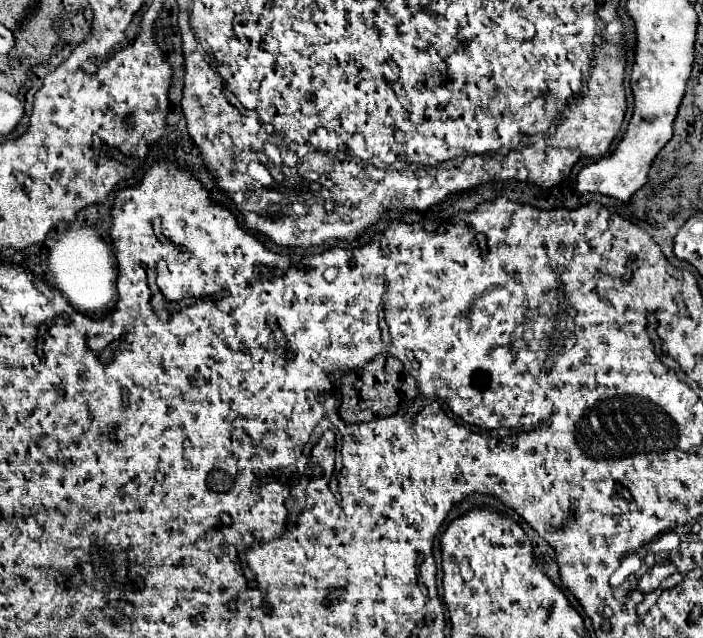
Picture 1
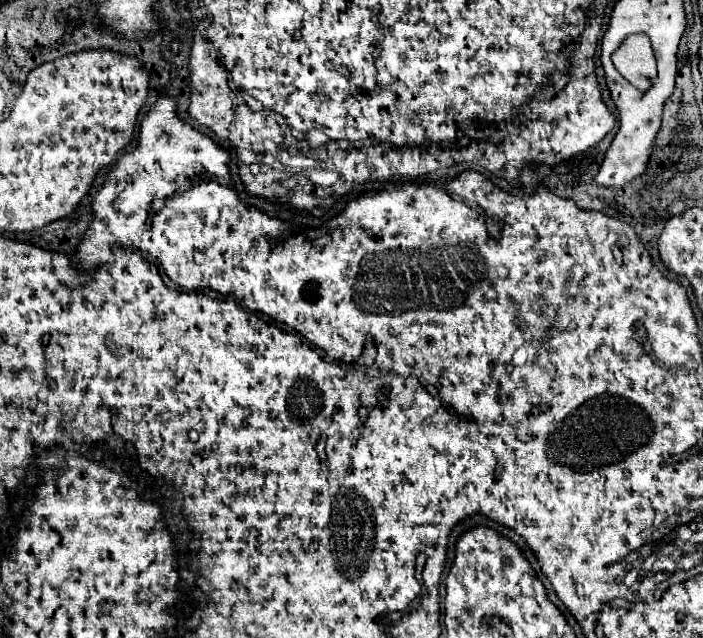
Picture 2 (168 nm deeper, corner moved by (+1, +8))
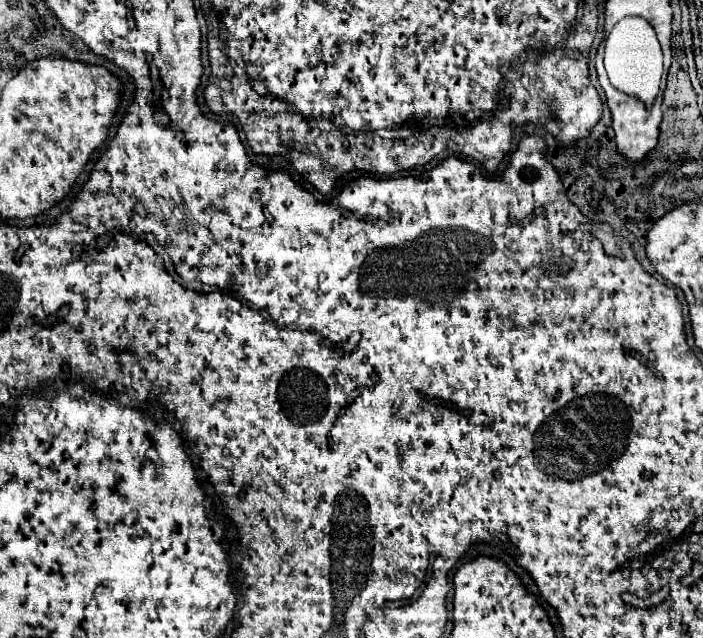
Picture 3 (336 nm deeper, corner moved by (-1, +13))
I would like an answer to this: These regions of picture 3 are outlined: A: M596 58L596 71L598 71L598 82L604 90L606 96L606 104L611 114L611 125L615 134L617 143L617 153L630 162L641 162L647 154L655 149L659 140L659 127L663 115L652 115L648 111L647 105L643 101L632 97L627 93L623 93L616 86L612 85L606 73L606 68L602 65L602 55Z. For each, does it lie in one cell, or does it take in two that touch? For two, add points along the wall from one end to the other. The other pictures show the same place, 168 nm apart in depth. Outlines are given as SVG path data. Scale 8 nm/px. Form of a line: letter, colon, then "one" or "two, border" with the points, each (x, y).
A: one

